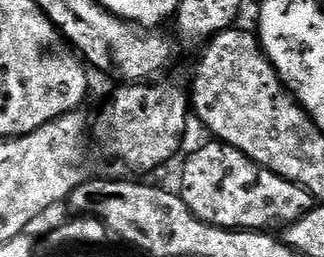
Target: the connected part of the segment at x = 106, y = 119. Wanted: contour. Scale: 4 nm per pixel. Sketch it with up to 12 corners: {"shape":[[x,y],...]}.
{"shape":[[124,84],[95,121],[106,155],[132,172],[180,148],[190,96]]}

